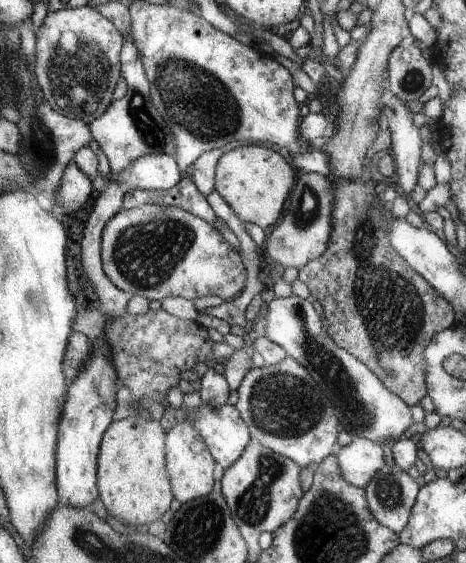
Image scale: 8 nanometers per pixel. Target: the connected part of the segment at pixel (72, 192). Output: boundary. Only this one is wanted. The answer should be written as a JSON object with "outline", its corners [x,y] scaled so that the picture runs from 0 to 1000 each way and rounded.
{"outline":[[[155,288],[155,302],[146,295],[146,309],[137,309],[137,330],[129,330],[129,341],[124,341],[129,345],[124,362],[142,366],[146,373],[163,373],[180,359],[189,359],[197,334],[195,318]]]}

